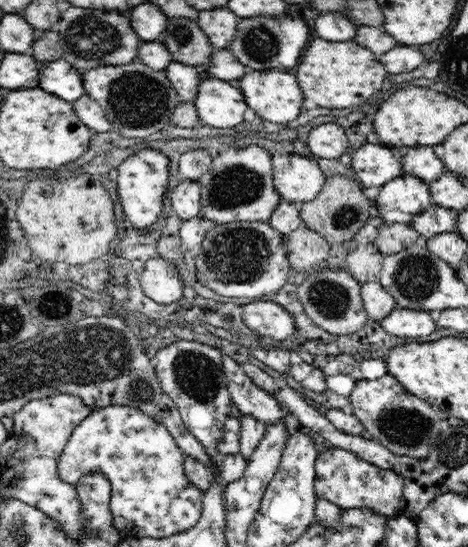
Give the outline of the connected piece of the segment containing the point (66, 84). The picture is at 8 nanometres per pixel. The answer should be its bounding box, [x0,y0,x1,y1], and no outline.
[38,59,85,103]

